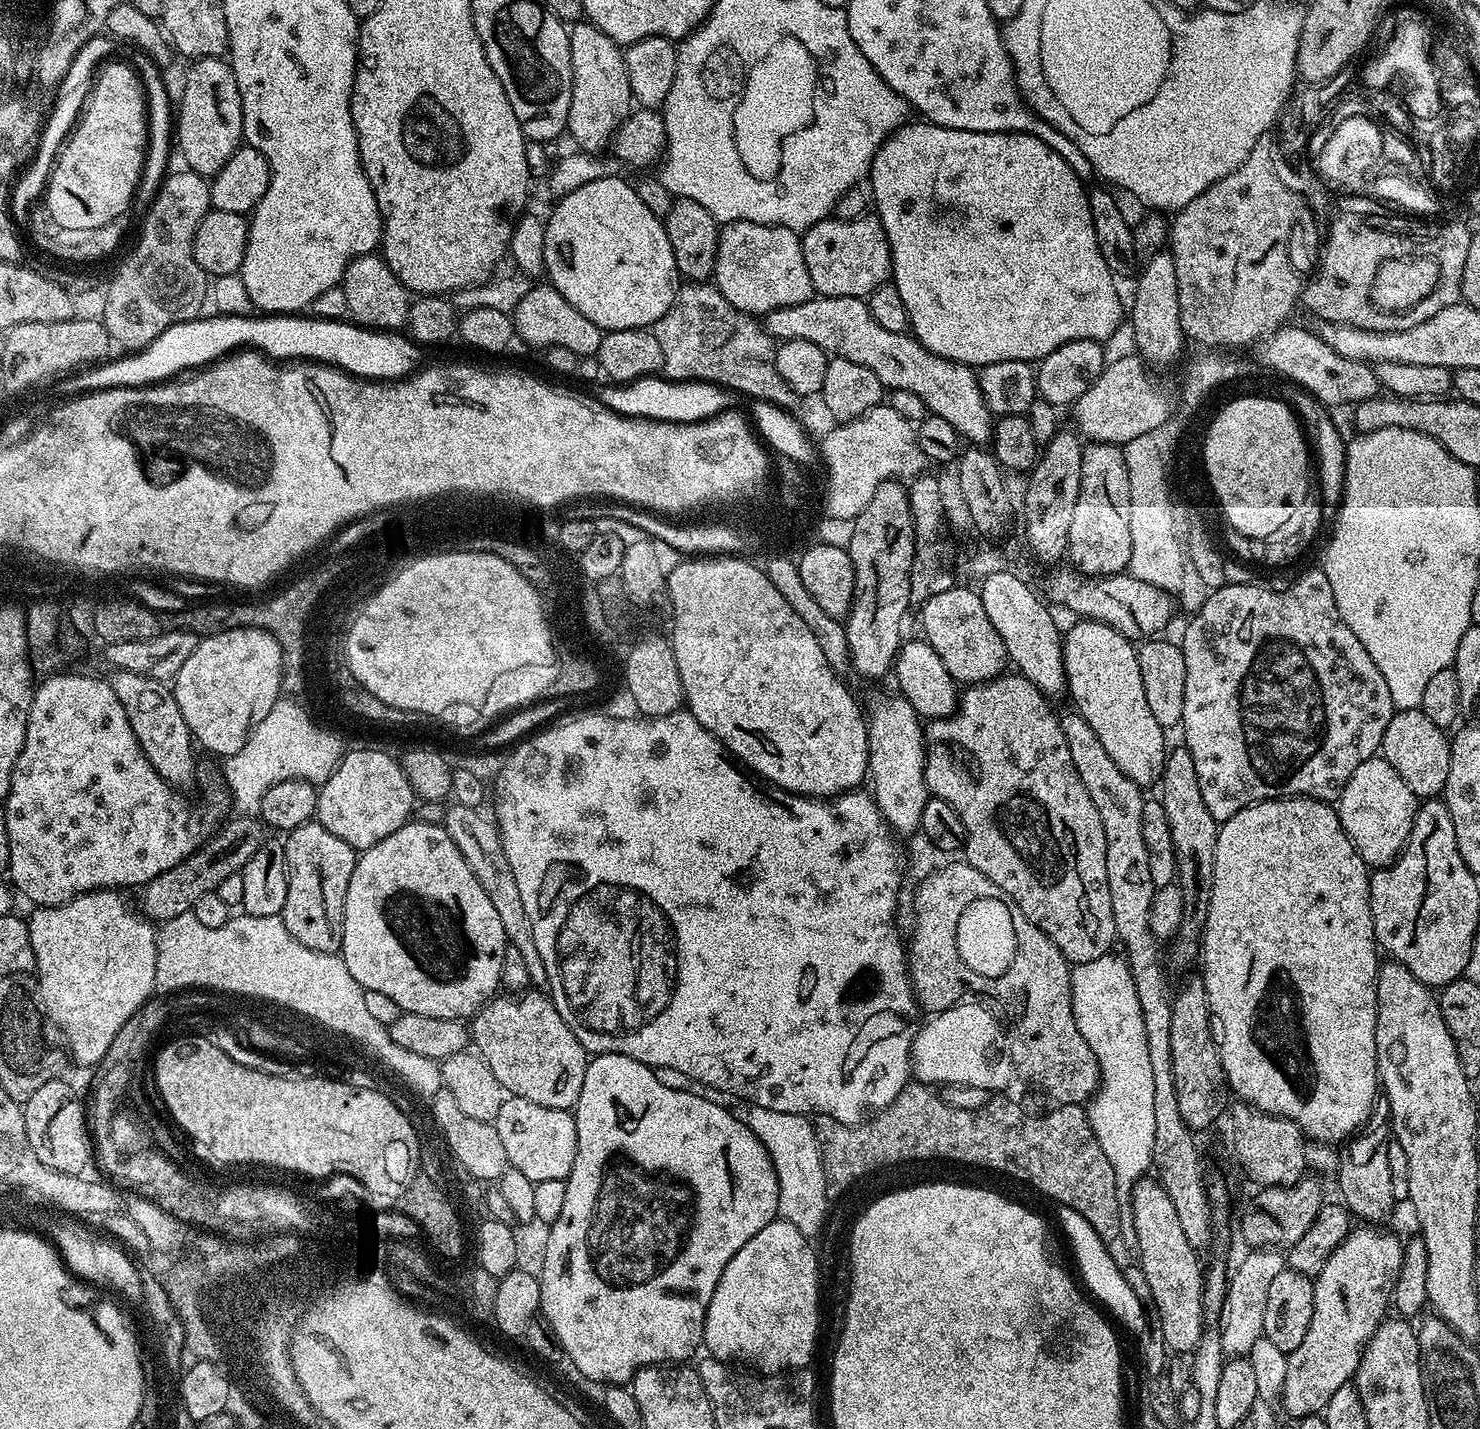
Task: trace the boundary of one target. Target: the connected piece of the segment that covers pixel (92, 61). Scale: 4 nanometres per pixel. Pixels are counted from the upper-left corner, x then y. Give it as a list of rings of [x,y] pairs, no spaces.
[[[95,36],[87,40],[83,44],[83,48],[79,50],[74,58],[74,62],[71,63],[70,68],[66,72],[66,76],[57,85],[56,100],[54,102],[54,108],[48,118],[45,119],[40,141],[38,143],[38,149],[32,158],[29,165],[25,167],[25,170],[19,175],[16,183],[13,185],[12,203],[10,205],[12,210],[12,217],[20,223],[24,221],[32,204],[37,200],[39,194],[40,197],[45,193],[47,189],[47,182],[51,171],[55,165],[57,158],[64,143],[67,141],[69,134],[75,127],[79,115],[83,112],[84,104],[88,100],[88,96],[92,90],[92,85],[95,81],[96,71],[103,63],[104,59],[112,50],[113,41],[109,38],[102,38],[103,36]]]

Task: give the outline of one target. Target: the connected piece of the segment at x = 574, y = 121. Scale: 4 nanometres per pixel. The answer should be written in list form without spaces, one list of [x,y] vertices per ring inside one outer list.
[[[591,22],[571,25],[570,62],[572,63],[572,97],[568,115],[567,135],[584,154],[600,154],[612,143],[612,135],[633,111],[634,101],[630,90],[630,78],[626,74],[626,62],[621,45]]]

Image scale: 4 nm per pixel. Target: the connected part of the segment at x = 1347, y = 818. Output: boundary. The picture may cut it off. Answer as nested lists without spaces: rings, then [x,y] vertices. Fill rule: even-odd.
[[[1382,758],[1362,762],[1350,782],[1346,782],[1338,801],[1344,833],[1369,866],[1387,866],[1403,852],[1412,833],[1417,807],[1418,798],[1410,786],[1406,786],[1406,782],[1398,778],[1398,770]]]

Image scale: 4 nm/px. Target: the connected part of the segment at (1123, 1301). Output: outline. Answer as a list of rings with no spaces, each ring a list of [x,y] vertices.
[[[1061,1207],[1059,1211],[1060,1228],[1064,1231],[1069,1246],[1072,1247],[1072,1256],[1076,1259],[1077,1269],[1075,1268],[1075,1271],[1078,1276],[1078,1271],[1080,1271],[1081,1277],[1079,1276],[1079,1279],[1082,1281],[1083,1287],[1090,1293],[1091,1299],[1117,1325],[1125,1324],[1132,1331],[1132,1334],[1139,1334],[1146,1326],[1144,1307],[1138,1294],[1134,1294],[1132,1283],[1128,1281],[1125,1269],[1123,1267],[1120,1269],[1116,1265],[1116,1260],[1112,1257],[1111,1252],[1113,1249],[1104,1244],[1102,1238],[1098,1238],[1098,1230],[1094,1230],[1094,1226],[1090,1226],[1090,1222],[1086,1222],[1086,1218],[1082,1218],[1082,1214],[1078,1214],[1078,1210]]]

